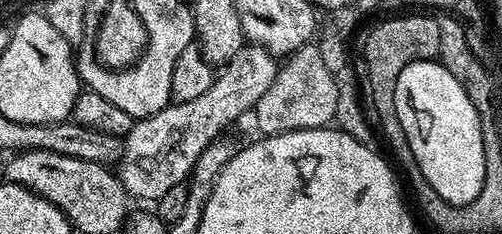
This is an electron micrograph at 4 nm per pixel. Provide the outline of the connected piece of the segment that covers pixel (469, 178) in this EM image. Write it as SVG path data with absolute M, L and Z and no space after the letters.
M434 59L418 60L405 70L401 70L401 78L397 78L395 91L397 102L397 118L405 130L405 138L409 138L409 150L413 150L413 158L425 174L425 182L445 198L445 202L462 206L473 202L477 194L481 194L481 186L485 178L485 150L482 148L482 124L470 96L464 88L464 81Z

